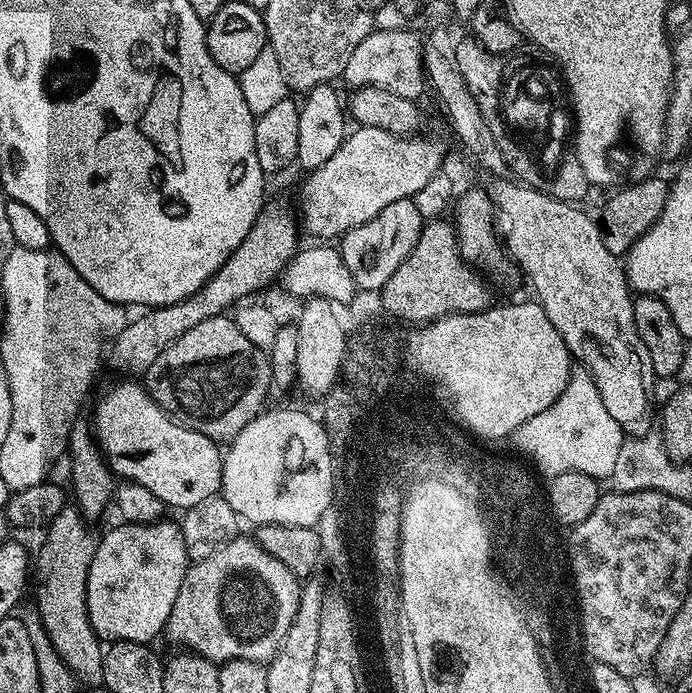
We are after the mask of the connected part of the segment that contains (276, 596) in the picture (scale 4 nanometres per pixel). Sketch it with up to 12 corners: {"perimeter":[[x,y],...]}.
{"perimeter":[[241,534],[189,563],[166,637],[267,662],[301,581]]}

